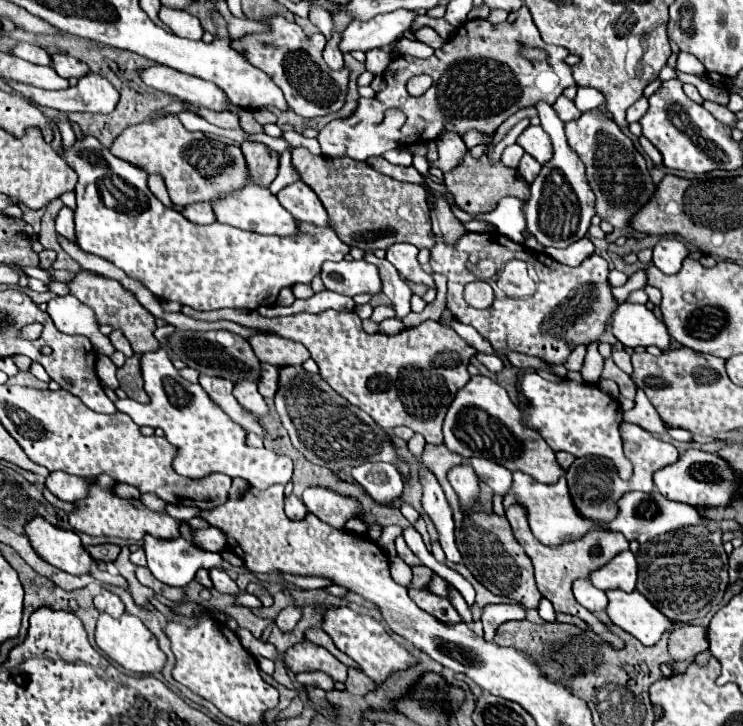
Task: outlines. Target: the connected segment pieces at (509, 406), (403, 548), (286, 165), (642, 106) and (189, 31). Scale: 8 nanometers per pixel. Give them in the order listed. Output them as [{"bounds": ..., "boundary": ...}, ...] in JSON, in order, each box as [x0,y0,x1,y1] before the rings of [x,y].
[{"bounds":[444,375,566,483],"boundary":[[[472,375],[466,387],[456,393],[444,419],[444,445],[466,459],[484,457],[510,471],[532,475],[540,483],[556,483],[566,475],[544,437],[522,423],[522,413],[510,401],[506,389],[484,375]]]},{"bounds":[395,535,423,567],"boundary":[[[402,535],[395,540],[397,556],[399,556],[410,567],[423,565],[423,563],[410,551]]]},{"bounds":[270,151,300,193],"boundary":[[[284,151],[282,157],[280,157],[280,171],[278,171],[278,177],[276,177],[276,179],[272,181],[272,185],[270,185],[270,191],[272,191],[272,193],[278,193],[278,191],[284,189],[286,185],[296,183],[296,181],[300,179],[300,173],[294,171],[294,167],[292,167],[292,157],[290,157],[290,155],[290,151]]]},{"bounds":[626,97,648,123],"boundary":[[[640,97],[640,99],[628,109],[628,113],[626,113],[628,123],[636,123],[636,121],[640,121],[640,119],[646,115],[646,111],[648,111],[648,105],[646,105],[644,97]]]},{"bounds":[158,7,202,39],"boundary":[[[162,7],[160,13],[158,13],[160,21],[172,31],[176,33],[178,37],[186,37],[186,39],[202,39],[202,25],[200,21],[190,15],[188,11],[180,11],[180,9],[168,9],[168,7]]]}]

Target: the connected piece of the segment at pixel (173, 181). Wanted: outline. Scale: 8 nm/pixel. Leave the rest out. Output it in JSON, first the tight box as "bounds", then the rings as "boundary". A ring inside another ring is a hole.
{"bounds":[110,115,250,207],"boundary":[[[176,115],[128,127],[114,139],[110,151],[124,161],[144,167],[150,175],[160,173],[176,207],[186,207],[196,201],[212,201],[250,183],[248,165],[238,145],[224,145],[208,139],[204,133],[186,131]]]}

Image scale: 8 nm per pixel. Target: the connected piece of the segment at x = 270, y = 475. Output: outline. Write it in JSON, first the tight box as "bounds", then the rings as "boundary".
{"bounds":[114,347,292,489],"boundary":[[[162,347],[154,353],[144,353],[140,357],[142,377],[146,385],[146,393],[150,395],[148,405],[140,405],[130,399],[118,399],[114,405],[118,411],[130,415],[136,425],[160,427],[166,439],[178,447],[178,455],[174,461],[176,473],[192,479],[200,479],[208,473],[220,471],[230,477],[244,477],[252,487],[266,489],[274,483],[286,485],[292,477],[292,461],[286,455],[278,455],[268,449],[254,449],[246,445],[246,431],[236,425],[220,407],[206,395],[206,391],[198,383],[190,383],[180,377],[178,369],[172,365],[168,357],[168,349]]]}

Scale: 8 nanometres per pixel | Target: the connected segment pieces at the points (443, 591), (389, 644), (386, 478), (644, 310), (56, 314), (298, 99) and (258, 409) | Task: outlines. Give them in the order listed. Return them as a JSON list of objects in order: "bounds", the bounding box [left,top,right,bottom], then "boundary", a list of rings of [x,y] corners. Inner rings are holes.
[{"bounds":[428,575,448,597],"boundary":[[[434,575],[434,579],[428,583],[428,589],[434,593],[434,595],[440,595],[440,597],[448,597],[448,585],[442,577]]]},{"bounds":[322,607,414,683],"boundary":[[[338,607],[338,609],[330,609],[324,617],[324,625],[322,629],[334,639],[336,647],[340,651],[344,651],[346,655],[350,655],[360,667],[362,671],[374,681],[380,683],[388,677],[388,673],[396,671],[396,669],[406,669],[408,665],[414,663],[414,657],[402,647],[398,645],[388,633],[386,629],[370,615],[358,615],[348,607]]]},{"bounds":[352,463,402,505],"boundary":[[[364,463],[352,469],[352,477],[368,491],[368,495],[388,505],[402,493],[402,477],[390,463]]]},{"bounds":[612,303,670,351],"boundary":[[[622,303],[612,319],[612,333],[626,347],[650,347],[656,345],[662,351],[670,349],[670,335],[666,325],[646,307],[634,303]]]},{"bounds":[48,295,116,357],"boundary":[[[64,295],[64,297],[54,297],[48,303],[48,315],[52,317],[54,325],[68,335],[86,335],[98,355],[110,357],[116,349],[110,343],[106,335],[100,333],[98,323],[92,315],[92,311],[82,305],[74,295]]]},{"bounds":[232,17,348,117],"boundary":[[[272,17],[270,21],[272,31],[270,33],[256,33],[246,35],[240,41],[234,41],[232,47],[238,51],[244,51],[248,61],[262,71],[266,71],[276,85],[284,91],[284,97],[292,111],[296,111],[300,117],[320,117],[338,111],[346,101],[348,91],[348,69],[332,71],[326,67],[322,59],[324,49],[324,35],[314,33],[306,35],[300,25],[286,21],[284,17]]]},{"bounds":[234,381,270,417],"boundary":[[[252,381],[238,383],[238,385],[234,387],[234,397],[238,399],[238,403],[240,403],[244,409],[248,409],[250,413],[254,413],[254,415],[258,415],[258,417],[270,413],[264,397],[258,393],[256,383],[252,383]]]}]

